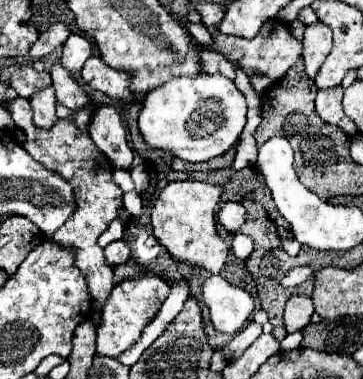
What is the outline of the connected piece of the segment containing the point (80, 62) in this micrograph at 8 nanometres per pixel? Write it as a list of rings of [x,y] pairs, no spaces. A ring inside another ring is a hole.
[[[71,33],[67,37],[67,41],[63,43],[63,53],[61,53],[61,65],[69,71],[69,73],[81,73],[85,61],[91,57],[91,43],[77,35]]]

